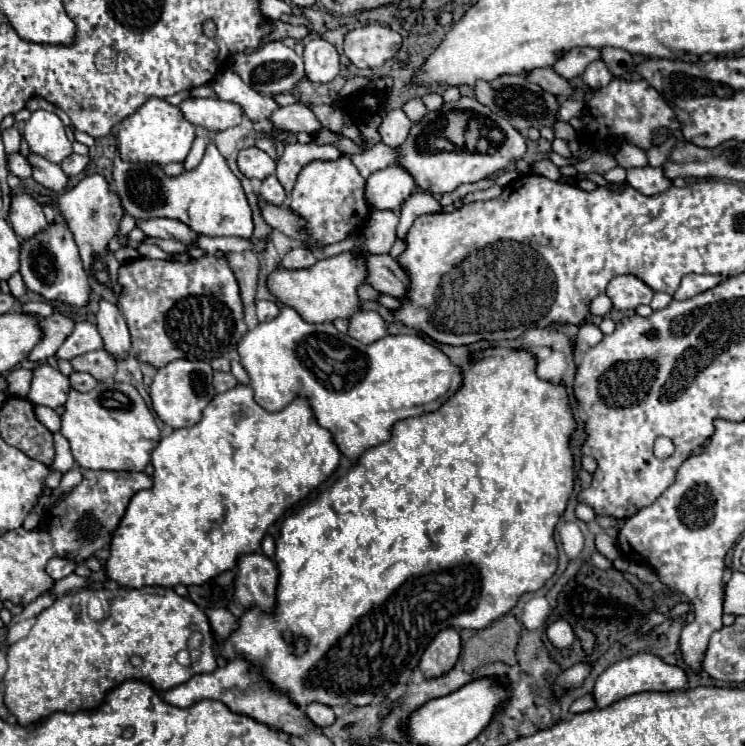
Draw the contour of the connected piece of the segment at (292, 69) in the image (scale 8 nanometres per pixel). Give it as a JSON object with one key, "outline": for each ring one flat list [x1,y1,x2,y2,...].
{"outline":[[266,42,262,44,258,50,250,52,250,54,234,54,230,60,230,70,236,72,252,90,264,94,264,96,274,96,286,90,292,90,300,78,304,76,304,62,300,56,296,56,296,52,288,46,284,46,282,42]]}

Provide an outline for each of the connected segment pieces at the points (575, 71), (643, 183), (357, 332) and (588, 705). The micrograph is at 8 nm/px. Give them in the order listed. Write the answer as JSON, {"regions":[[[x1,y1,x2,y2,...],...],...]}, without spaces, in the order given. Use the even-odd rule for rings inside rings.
{"regions":[[[572,48,572,50,566,50,552,68,562,78,574,78,574,76,580,76,584,72,584,68,598,58,600,58,600,50]],[[652,166,630,168,626,182,646,196,656,196,656,194,660,194,672,186,672,180,664,174,664,170,652,168]],[[358,310,350,316,350,326,348,326,348,334,362,342,362,344,370,344,376,342,378,338,386,336,386,328,384,328,384,320,378,316,378,312,372,310]],[[586,694,586,696,580,696,574,700,574,704,570,706,570,712,572,714,578,714,578,712,588,712,596,708,596,702,594,702,594,696,592,694]]]}

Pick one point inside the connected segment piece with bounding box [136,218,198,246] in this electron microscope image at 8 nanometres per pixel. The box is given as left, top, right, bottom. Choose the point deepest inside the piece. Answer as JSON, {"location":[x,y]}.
{"location":[160,227]}

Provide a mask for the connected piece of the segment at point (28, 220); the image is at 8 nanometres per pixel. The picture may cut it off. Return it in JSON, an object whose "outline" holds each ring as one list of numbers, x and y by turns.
{"outline":[[20,192,20,194,12,196,8,220,10,220,10,226,14,228,14,232,20,238,34,236,38,230,46,228,46,224,48,224,40,204,26,192]]}

